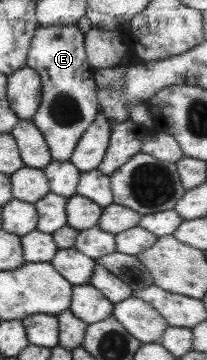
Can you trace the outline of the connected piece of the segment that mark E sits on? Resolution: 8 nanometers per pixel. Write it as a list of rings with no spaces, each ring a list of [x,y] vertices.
[[[76,25],[39,27],[31,39],[25,65],[36,71],[41,82],[41,100],[31,119],[42,133],[52,161],[66,162],[75,144],[95,119],[99,106],[93,71],[85,57],[84,34]]]

